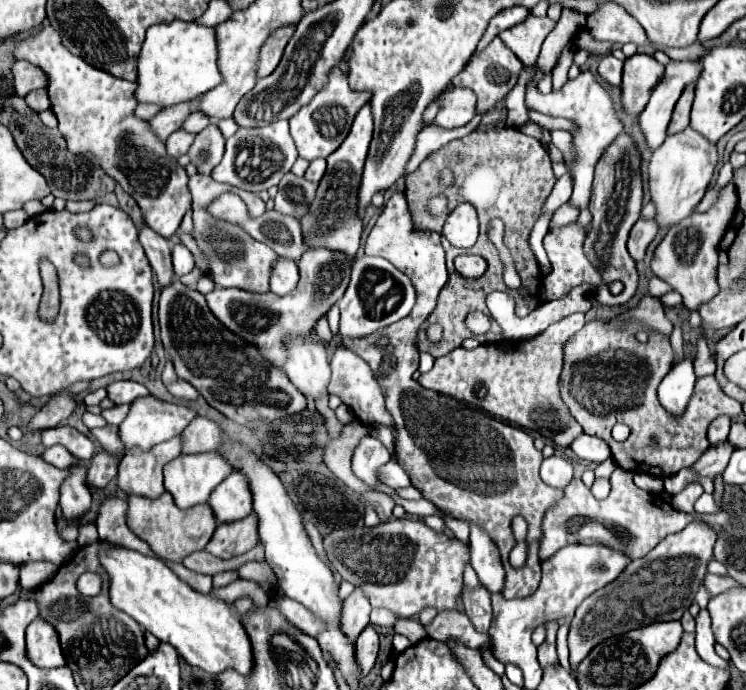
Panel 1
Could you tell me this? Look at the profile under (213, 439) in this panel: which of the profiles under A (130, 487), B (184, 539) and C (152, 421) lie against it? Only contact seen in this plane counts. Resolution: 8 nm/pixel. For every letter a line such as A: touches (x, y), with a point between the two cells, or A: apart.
A: touches (182, 444)
B: apart
C: touches (187, 425)

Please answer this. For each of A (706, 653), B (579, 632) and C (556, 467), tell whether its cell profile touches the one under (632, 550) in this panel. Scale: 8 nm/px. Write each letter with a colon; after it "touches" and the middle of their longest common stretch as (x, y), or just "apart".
A: apart
B: touches (676, 533)
C: touches (570, 481)

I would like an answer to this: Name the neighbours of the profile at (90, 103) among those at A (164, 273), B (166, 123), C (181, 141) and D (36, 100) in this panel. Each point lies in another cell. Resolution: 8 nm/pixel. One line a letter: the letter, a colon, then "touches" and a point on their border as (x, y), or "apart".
A: touches (156, 231)
B: touches (153, 132)
C: touches (167, 152)
D: touches (49, 97)

